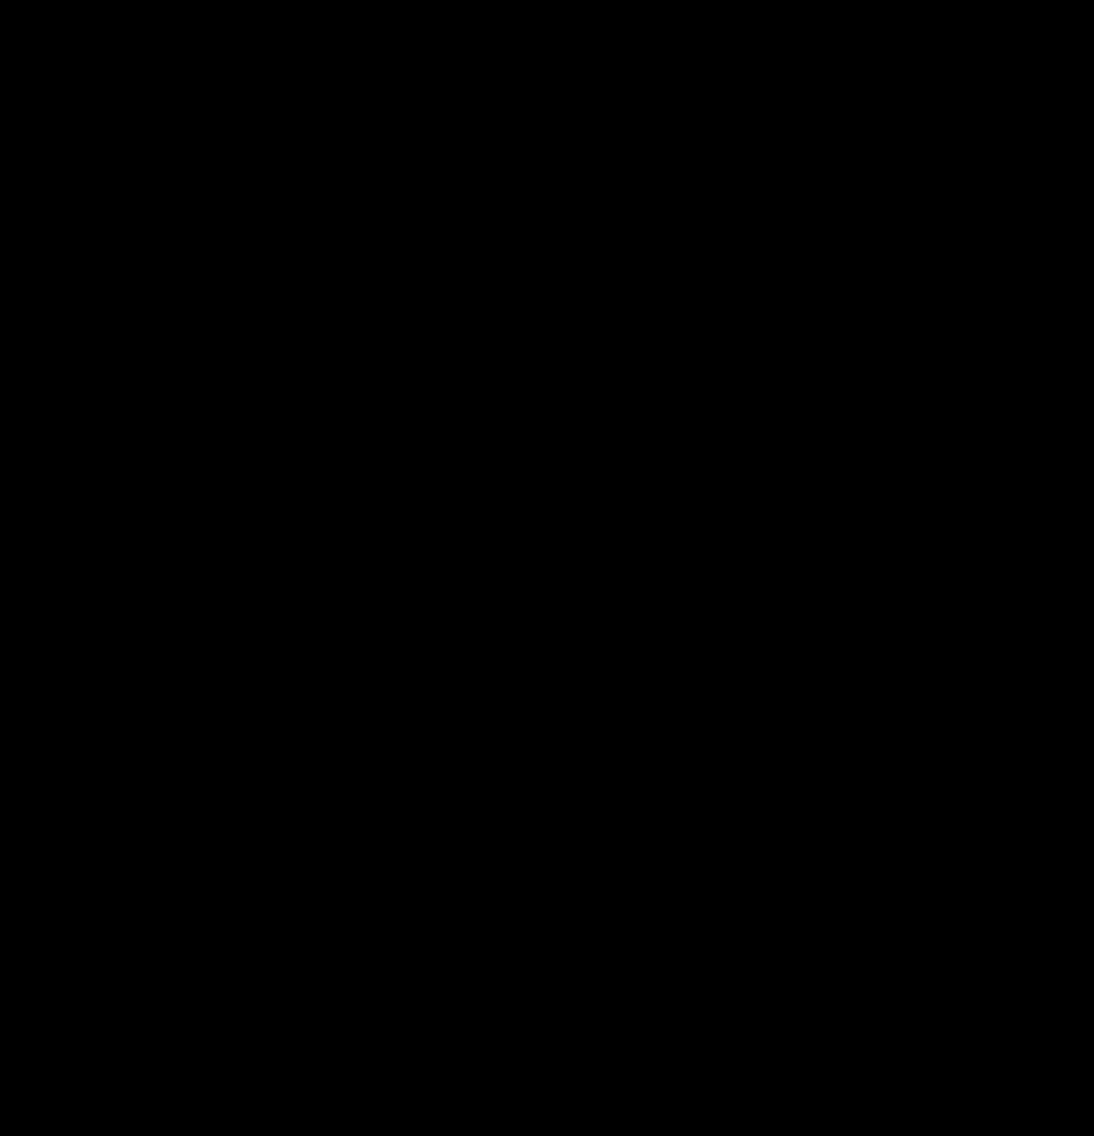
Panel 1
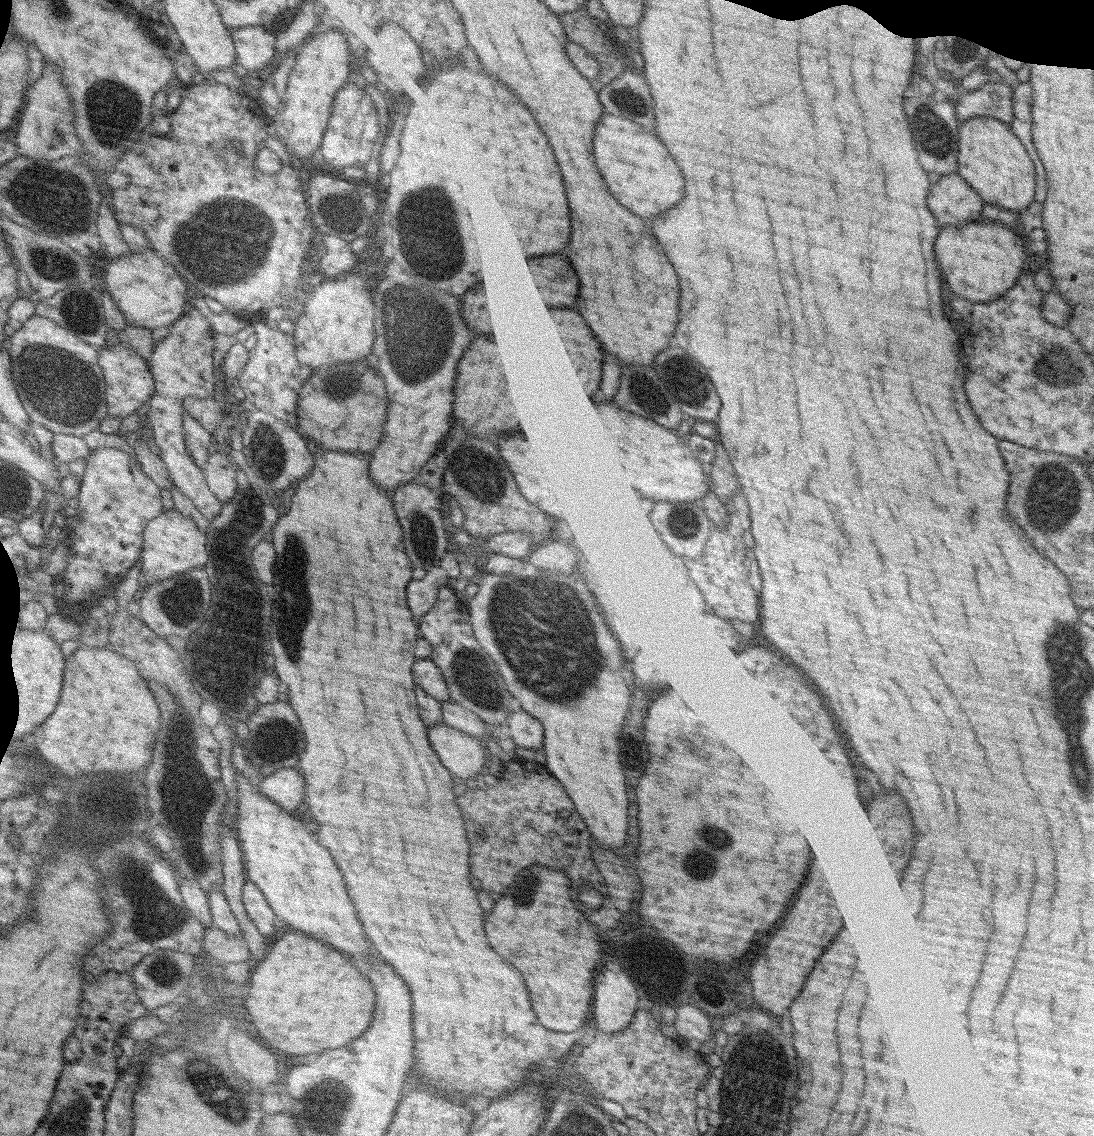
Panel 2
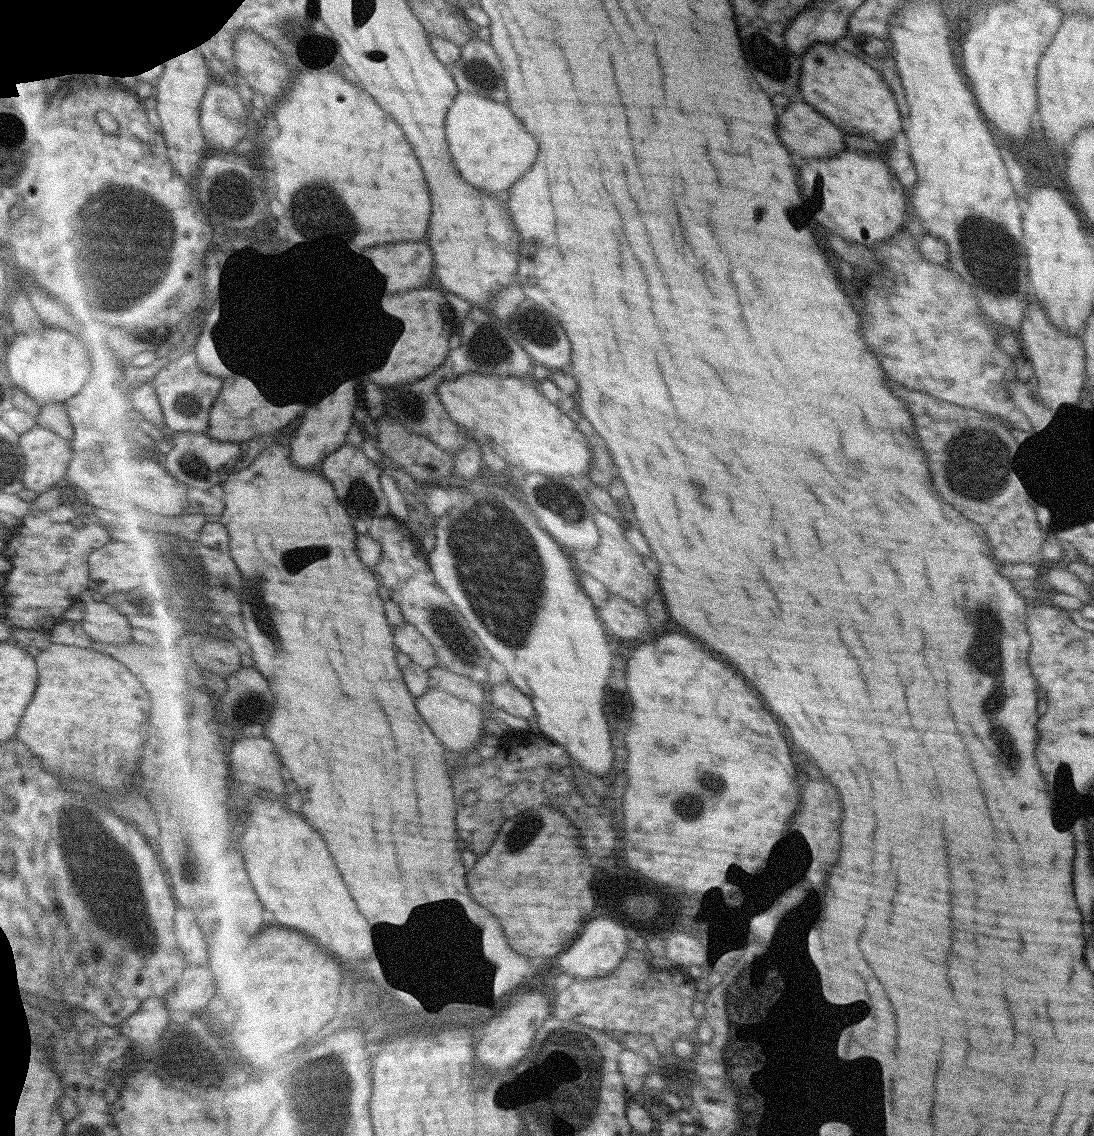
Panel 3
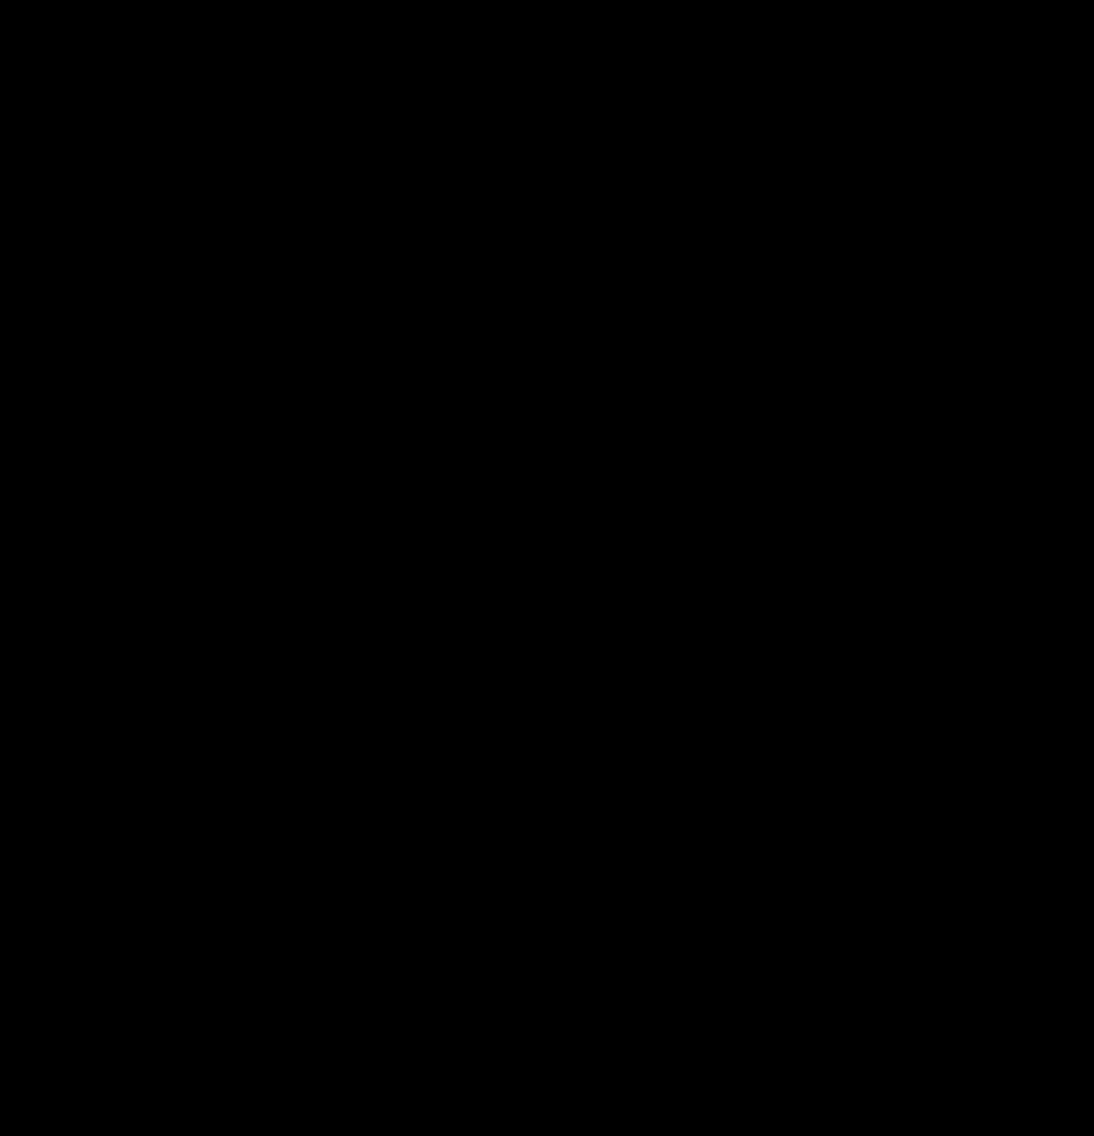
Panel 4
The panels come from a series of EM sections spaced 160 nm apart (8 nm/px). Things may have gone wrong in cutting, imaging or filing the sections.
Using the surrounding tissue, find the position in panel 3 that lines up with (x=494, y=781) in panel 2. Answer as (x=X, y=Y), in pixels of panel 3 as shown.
(x=483, y=747)

